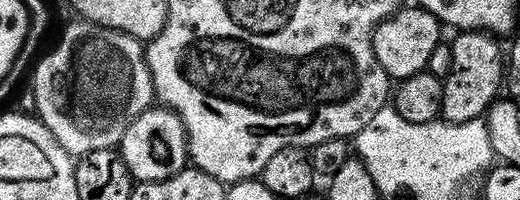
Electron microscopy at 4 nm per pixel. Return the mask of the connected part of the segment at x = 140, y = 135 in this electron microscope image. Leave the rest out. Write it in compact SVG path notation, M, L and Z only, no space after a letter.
M149 106L122 134L118 145L120 156L126 162L133 181L165 180L178 174L189 163L188 138L180 115L171 108Z

